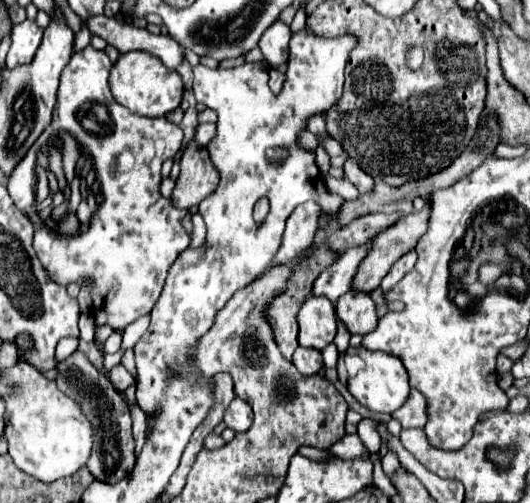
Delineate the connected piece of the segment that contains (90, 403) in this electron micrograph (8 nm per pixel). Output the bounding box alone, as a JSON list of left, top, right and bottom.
[56,351,136,481]

